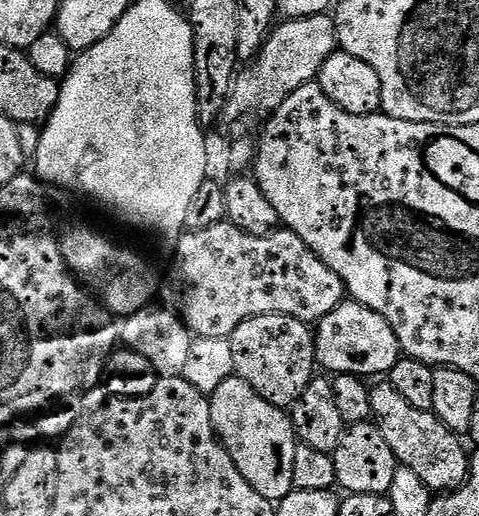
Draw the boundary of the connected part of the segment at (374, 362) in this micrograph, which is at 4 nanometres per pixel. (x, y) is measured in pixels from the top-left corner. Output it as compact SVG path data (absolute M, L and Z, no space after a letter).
M354 299L344 300L317 323L315 357L320 368L333 375L353 374L362 378L387 375L403 356L396 332L384 316Z

